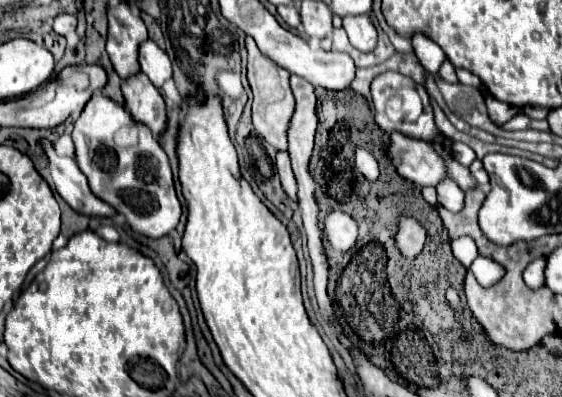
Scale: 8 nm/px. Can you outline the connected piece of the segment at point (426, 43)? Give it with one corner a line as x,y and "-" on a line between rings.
415,32
411,38
411,44
415,48
415,54
421,62
421,66
429,72
429,74
437,74
439,66
445,60
445,52
441,48
437,48
437,42
433,42
429,36
425,36
423,32

